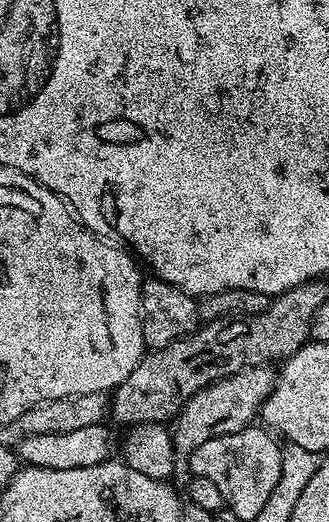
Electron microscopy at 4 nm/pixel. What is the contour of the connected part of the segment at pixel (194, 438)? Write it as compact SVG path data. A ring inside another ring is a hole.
M261 364L255 368L240 370L223 380L212 382L204 390L192 394L192 398L188 398L188 402L172 421L174 438L174 474L172 480L186 480L186 472L190 469L190 456L196 450L200 450L200 446L204 446L204 442L217 436L227 436L233 432L241 432L243 428L251 427L255 423L256 417L261 413L262 404L268 398L268 394L272 394L275 379L275 369Z

